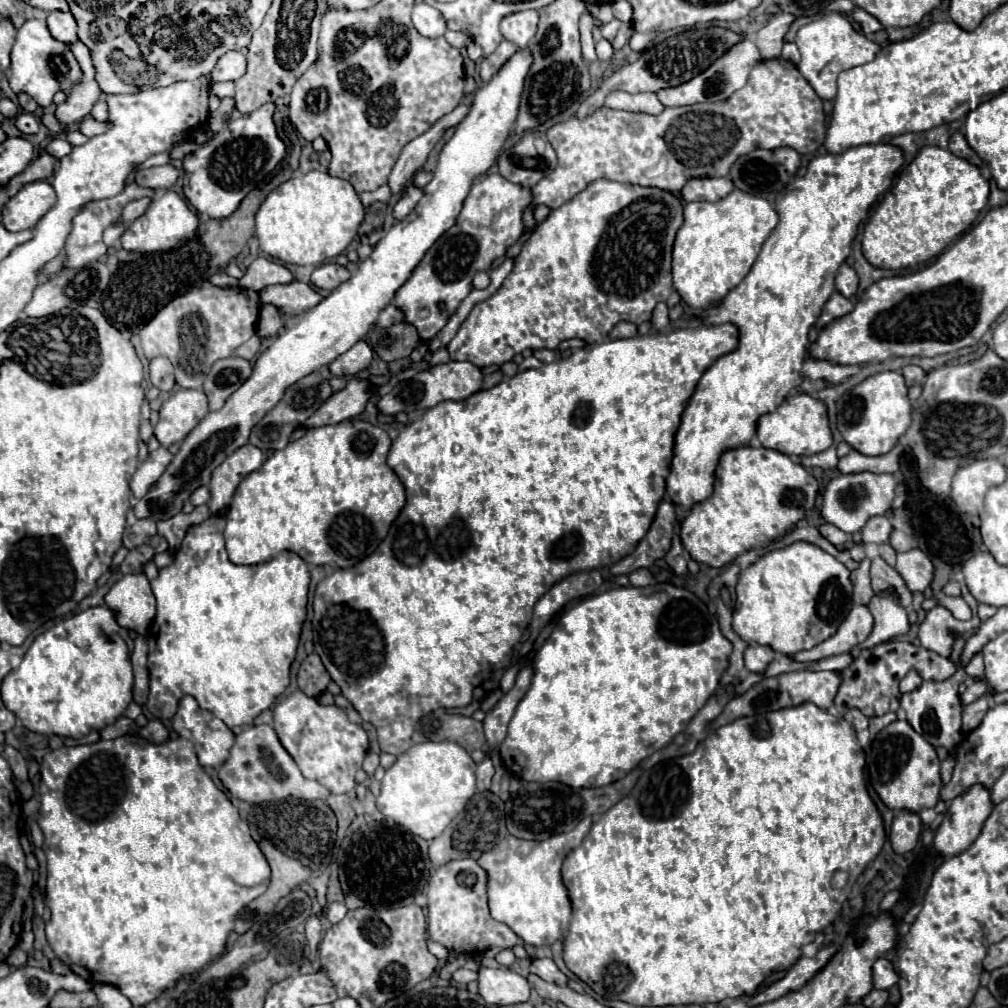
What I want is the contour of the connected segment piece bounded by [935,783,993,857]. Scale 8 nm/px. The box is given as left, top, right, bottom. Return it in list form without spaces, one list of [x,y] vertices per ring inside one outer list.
[[[979,783],[955,797],[935,833],[935,849],[949,857],[965,851],[977,839],[991,807],[991,793]]]

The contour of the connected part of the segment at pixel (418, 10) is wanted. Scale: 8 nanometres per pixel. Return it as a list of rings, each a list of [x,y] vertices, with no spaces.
[[[417,3],[415,5],[415,9],[413,9],[413,25],[423,37],[429,37],[429,39],[437,39],[447,31],[443,15],[435,7],[431,7],[427,3]]]

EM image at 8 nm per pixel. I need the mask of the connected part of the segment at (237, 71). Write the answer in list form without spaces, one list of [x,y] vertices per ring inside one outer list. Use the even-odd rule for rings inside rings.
[[[227,51],[219,57],[211,71],[213,81],[237,81],[247,67],[247,59],[241,51]]]

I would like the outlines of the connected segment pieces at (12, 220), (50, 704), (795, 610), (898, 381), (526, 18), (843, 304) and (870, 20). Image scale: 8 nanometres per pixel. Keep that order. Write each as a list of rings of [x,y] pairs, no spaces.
[[[47,181],[25,185],[3,207],[3,225],[9,231],[33,229],[37,221],[55,205],[55,189]]]
[[[107,605],[91,607],[79,615],[73,615],[53,629],[39,635],[29,651],[25,653],[17,671],[11,671],[3,679],[1,695],[9,711],[13,711],[21,723],[41,735],[61,735],[61,737],[83,737],[89,731],[101,731],[107,725],[113,725],[133,699],[133,669],[127,641],[117,633],[115,611]]]
[[[799,541],[785,549],[765,553],[761,559],[739,573],[733,627],[745,643],[759,643],[771,647],[773,651],[795,655],[795,651],[811,649],[837,631],[839,623],[851,611],[851,591],[853,585],[849,581],[849,569],[843,563],[825,553],[821,547]]]
[[[883,371],[867,377],[847,391],[837,403],[837,429],[843,439],[863,455],[889,453],[909,425],[911,401],[907,397],[905,379],[899,371]]]
[[[519,11],[511,13],[501,21],[501,33],[507,41],[515,43],[519,49],[527,49],[537,31],[539,13],[537,11]]]
[[[835,291],[835,293],[831,295],[831,299],[825,303],[821,317],[817,319],[817,329],[823,329],[829,321],[847,315],[851,309],[853,309],[853,303],[851,303],[847,297],[839,295],[839,291]]]
[[[859,7],[853,11],[853,19],[861,25],[861,29],[863,29],[865,35],[871,35],[871,33],[877,33],[879,29],[883,29],[883,25],[871,13],[867,13],[867,11],[859,9]]]

